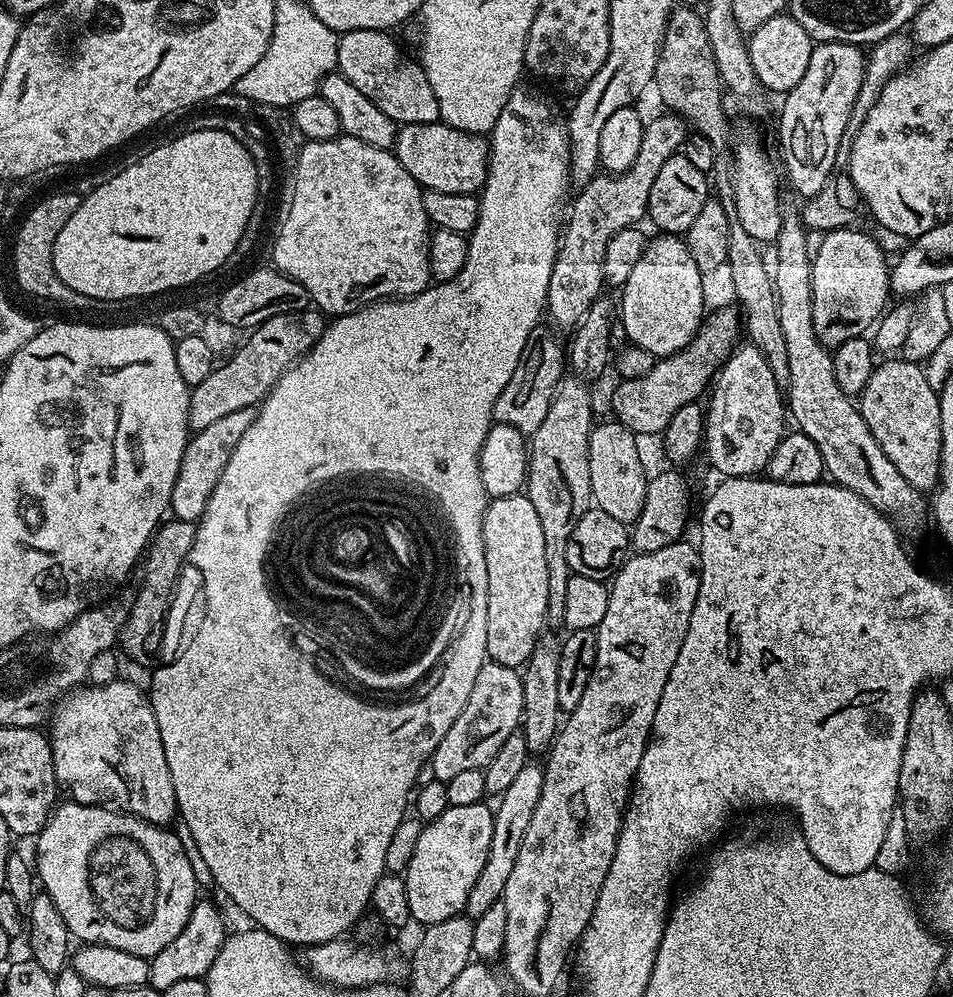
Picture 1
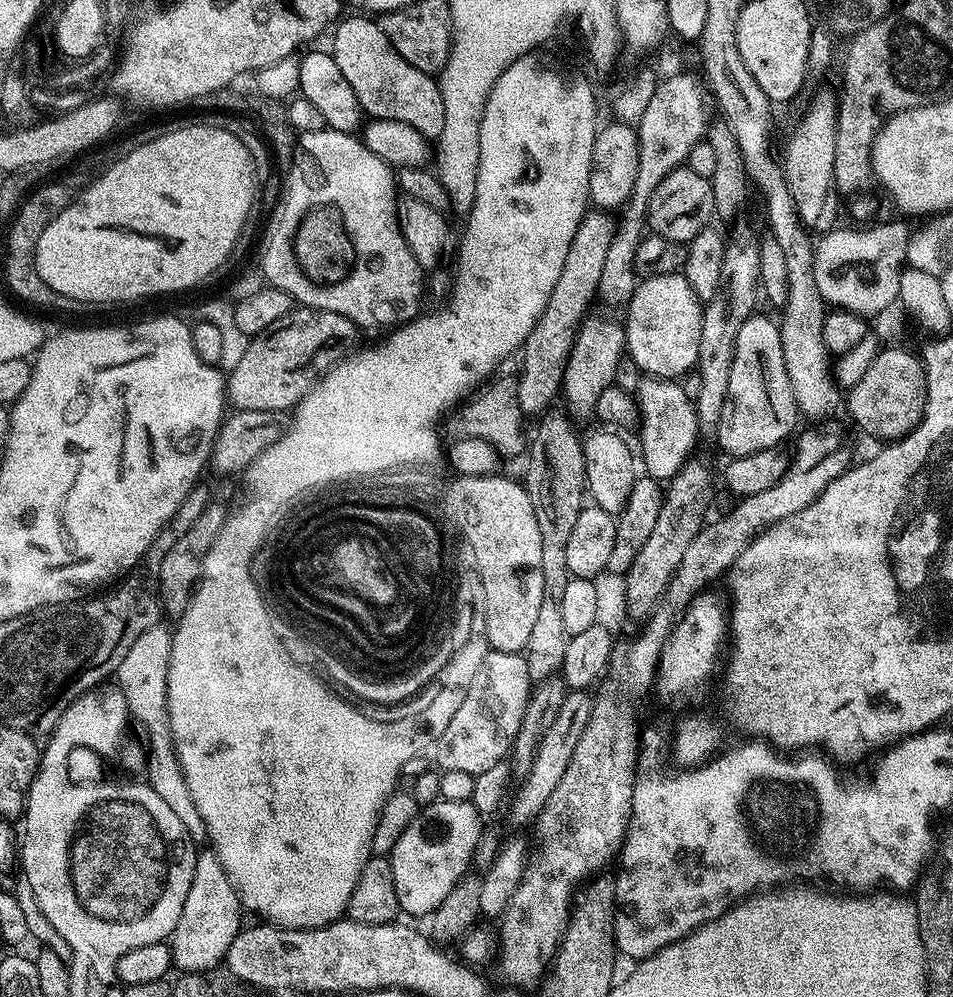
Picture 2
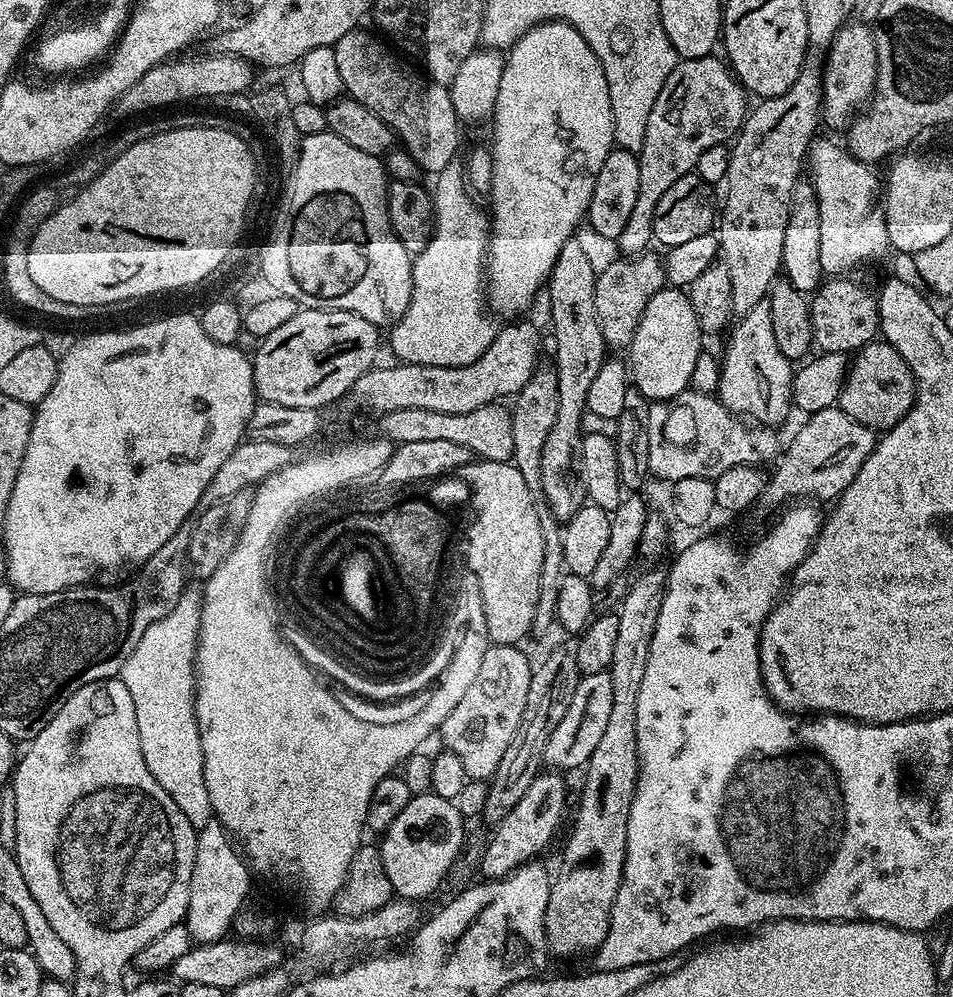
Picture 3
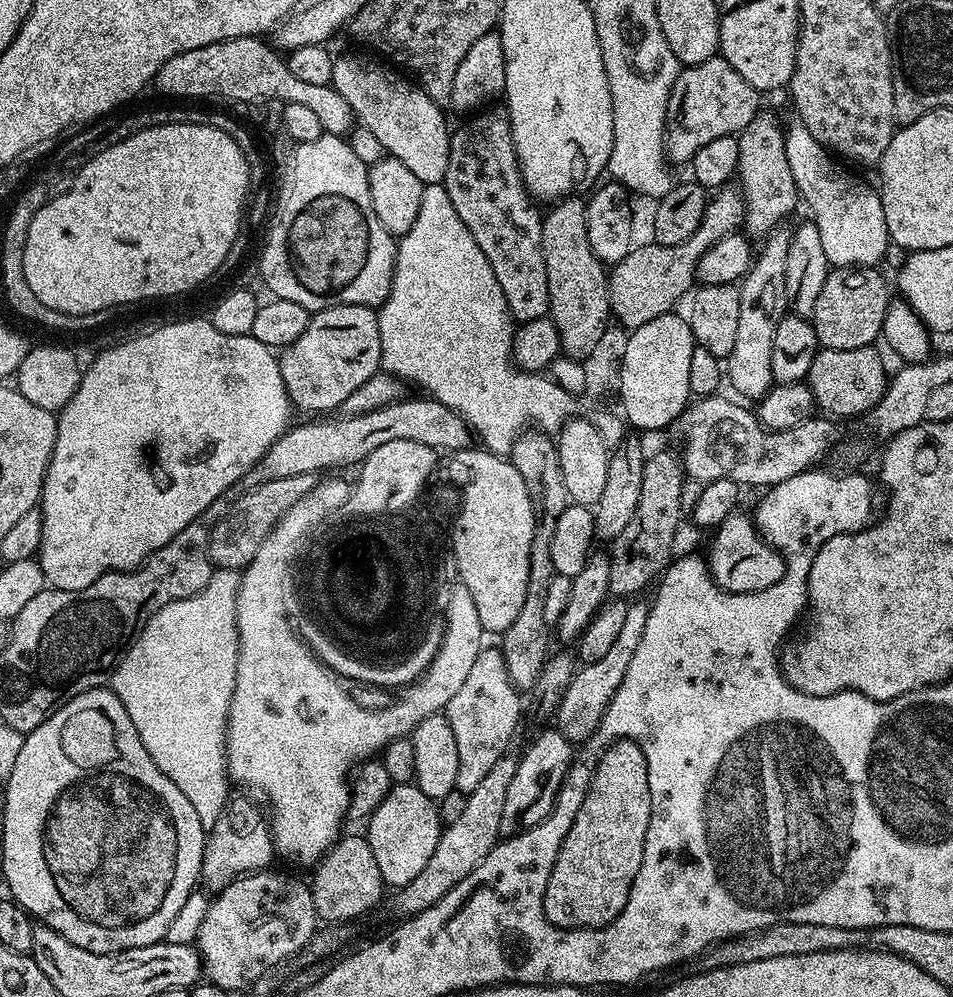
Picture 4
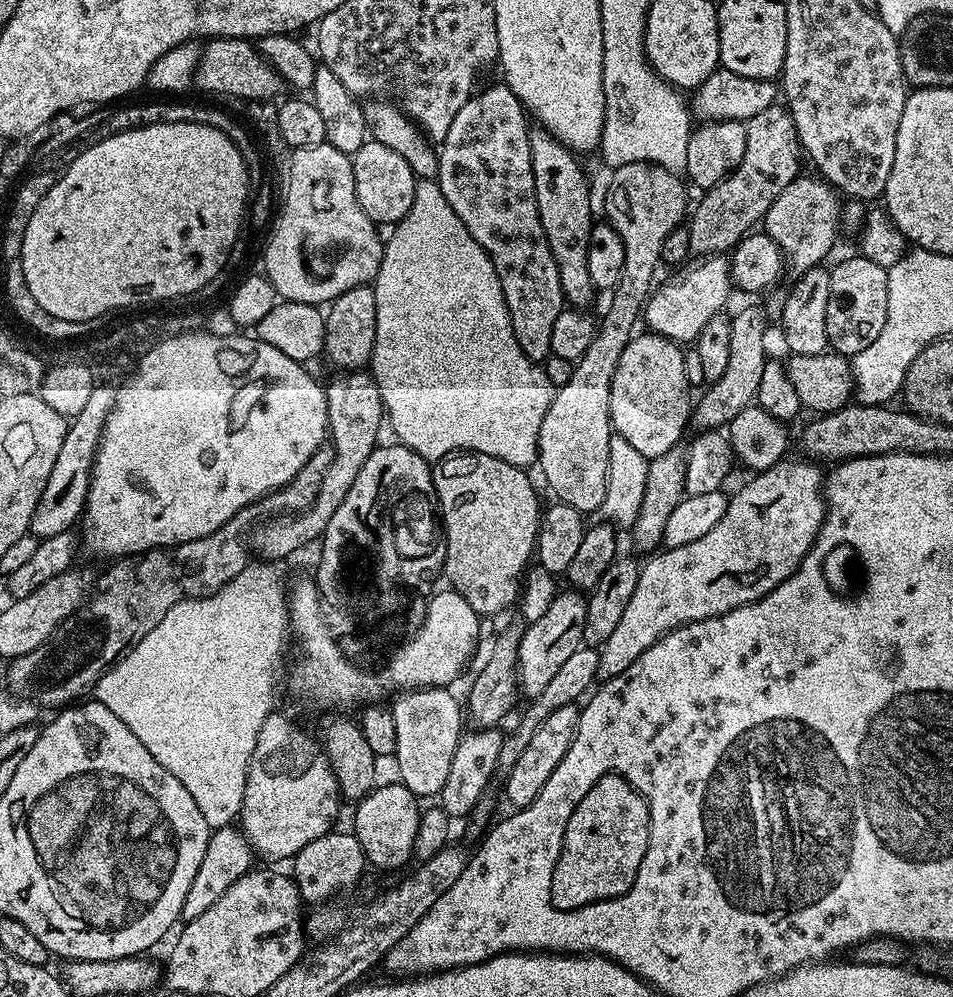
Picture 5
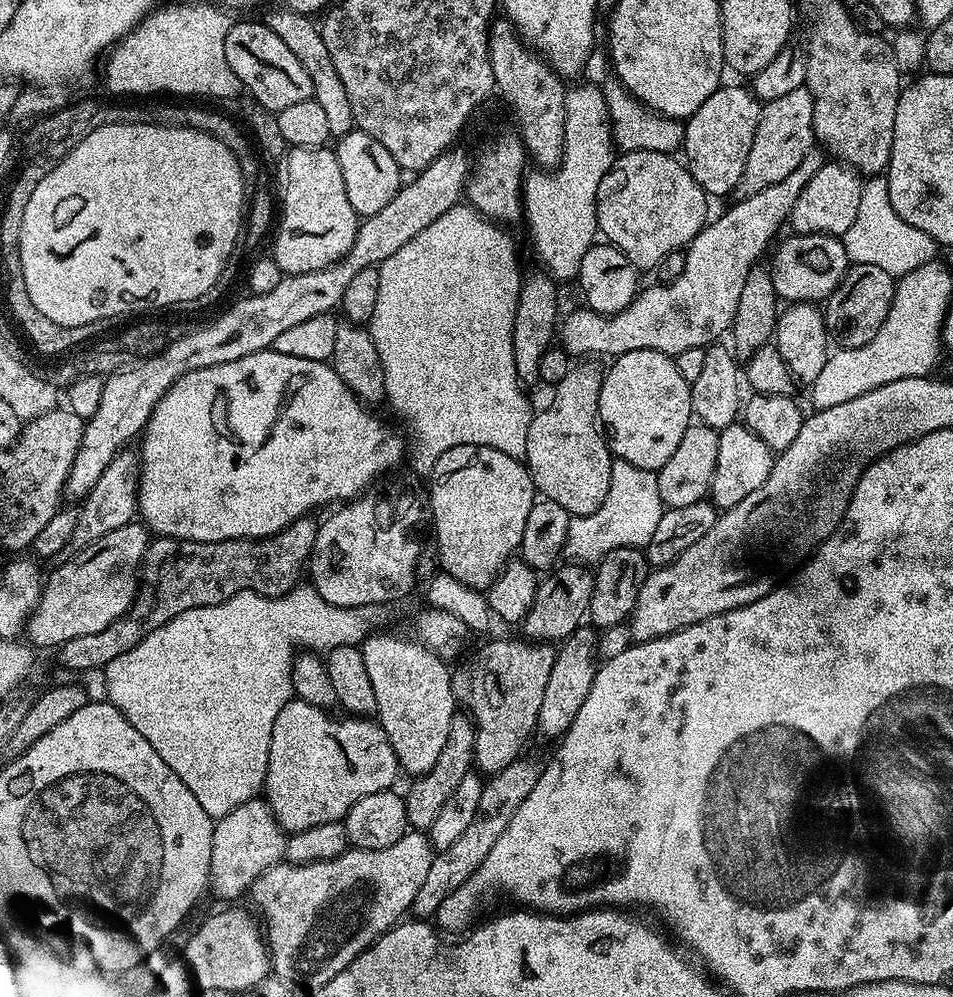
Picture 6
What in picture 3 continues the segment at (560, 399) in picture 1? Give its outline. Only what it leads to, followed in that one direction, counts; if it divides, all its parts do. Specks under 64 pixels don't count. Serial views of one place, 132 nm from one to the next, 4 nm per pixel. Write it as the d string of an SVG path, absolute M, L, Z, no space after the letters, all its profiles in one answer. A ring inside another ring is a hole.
M649 250L638 256L619 258L620 260L614 261L613 264L599 269L594 286L594 310L598 310L598 326L602 328L602 338L609 349L625 348L628 350L633 347L632 339L638 330L638 322L642 322L642 310L646 310L646 302L650 302L650 298L654 298L658 290L666 287L664 261L659 255L656 257L654 253L655 251Z

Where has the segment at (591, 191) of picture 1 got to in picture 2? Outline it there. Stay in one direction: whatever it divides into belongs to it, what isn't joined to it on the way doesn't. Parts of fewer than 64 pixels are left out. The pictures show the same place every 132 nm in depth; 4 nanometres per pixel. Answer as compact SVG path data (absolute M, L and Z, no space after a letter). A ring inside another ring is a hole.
M589 210L580 219L574 242L570 242L570 250L566 253L566 262L562 262L562 274L558 274L558 282L550 293L550 302L546 302L546 310L538 322L534 322L534 330L530 330L519 357L520 376L516 380L516 401L521 412L547 413L553 407L552 399L561 395L566 362L574 350L580 325L589 315L588 307L592 300L594 304L597 299L598 282L602 282L606 253L616 234L617 225L617 217L604 210Z

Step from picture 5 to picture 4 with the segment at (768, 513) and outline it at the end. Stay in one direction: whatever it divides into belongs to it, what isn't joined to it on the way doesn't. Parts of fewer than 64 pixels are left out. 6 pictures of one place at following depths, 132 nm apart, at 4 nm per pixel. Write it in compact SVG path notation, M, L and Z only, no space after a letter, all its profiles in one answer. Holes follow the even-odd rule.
M733 514L711 533L712 545L706 551L708 569L716 585L727 592L757 592L774 586L784 573L784 558L756 530L753 517ZM629 603L626 610L626 622L618 633L618 639L610 646L610 650L598 662L583 665L573 676L566 694L560 699L554 717L555 727L567 740L579 742L590 740L600 727L602 718L618 690L622 686L622 678L626 678L626 666L630 666L630 658L634 658L634 650L642 638L642 630L646 626L649 605Z

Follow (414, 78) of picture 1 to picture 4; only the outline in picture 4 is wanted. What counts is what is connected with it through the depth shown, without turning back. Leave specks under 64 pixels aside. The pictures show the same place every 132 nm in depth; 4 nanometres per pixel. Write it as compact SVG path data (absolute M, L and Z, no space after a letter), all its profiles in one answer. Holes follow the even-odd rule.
M337 55L331 85L350 102L353 117L382 142L391 159L402 162L423 184L443 184L452 141L445 109L411 79L403 80L399 71L388 68L360 56Z

